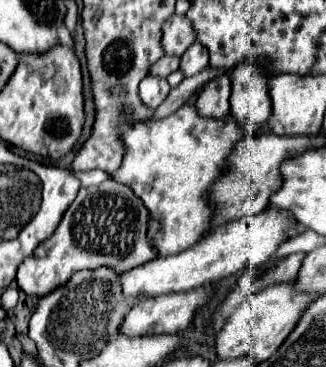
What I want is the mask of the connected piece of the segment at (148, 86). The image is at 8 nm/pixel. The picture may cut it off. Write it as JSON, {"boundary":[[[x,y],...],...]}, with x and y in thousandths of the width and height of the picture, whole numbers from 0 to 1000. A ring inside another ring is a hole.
{"boundary":[[[451,207],[433,229],[426,229],[426,267],[451,294],[482,294],[518,256],[518,229],[506,213],[482,213],[482,207]]]}

